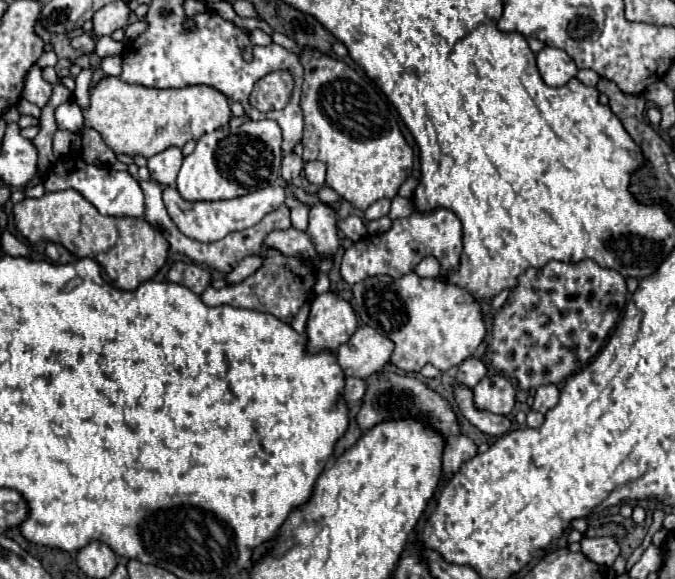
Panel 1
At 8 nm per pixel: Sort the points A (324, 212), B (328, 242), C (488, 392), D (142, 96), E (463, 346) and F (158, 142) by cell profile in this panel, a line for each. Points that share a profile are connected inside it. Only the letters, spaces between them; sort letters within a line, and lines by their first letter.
A B
C
D F
E

